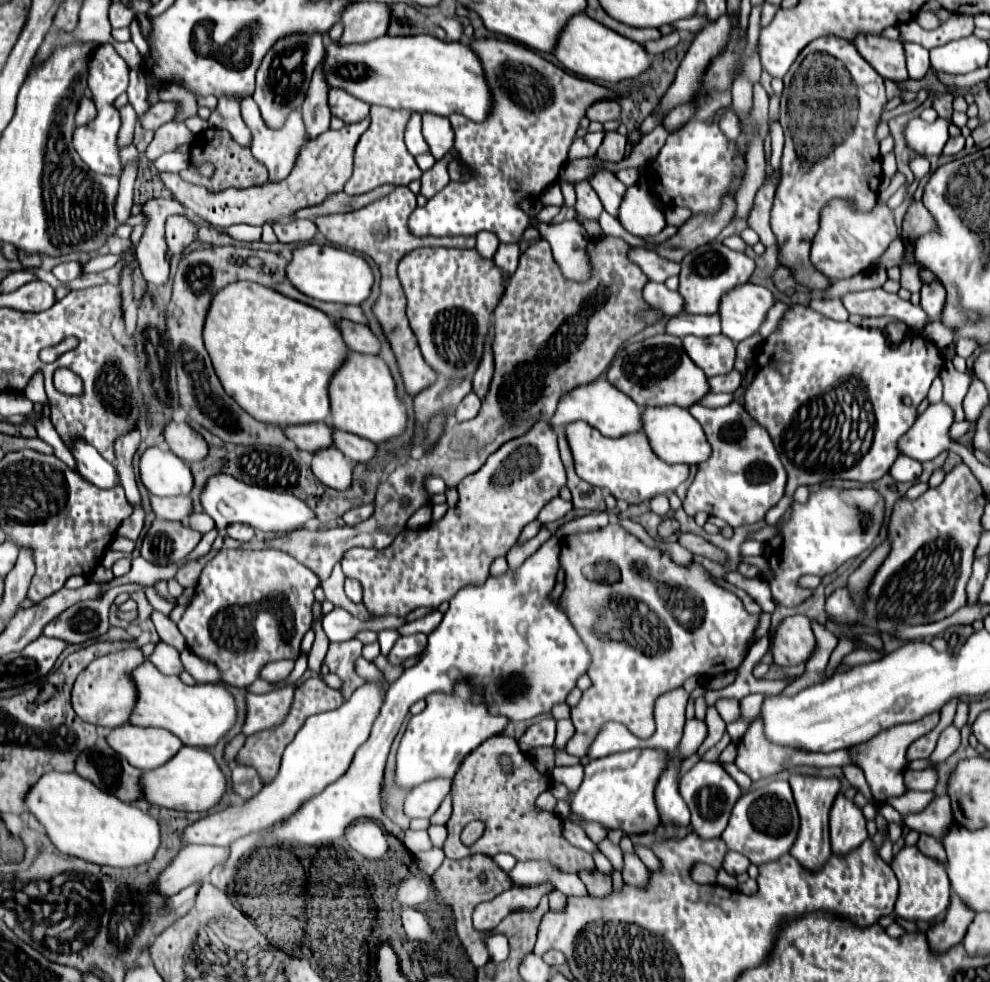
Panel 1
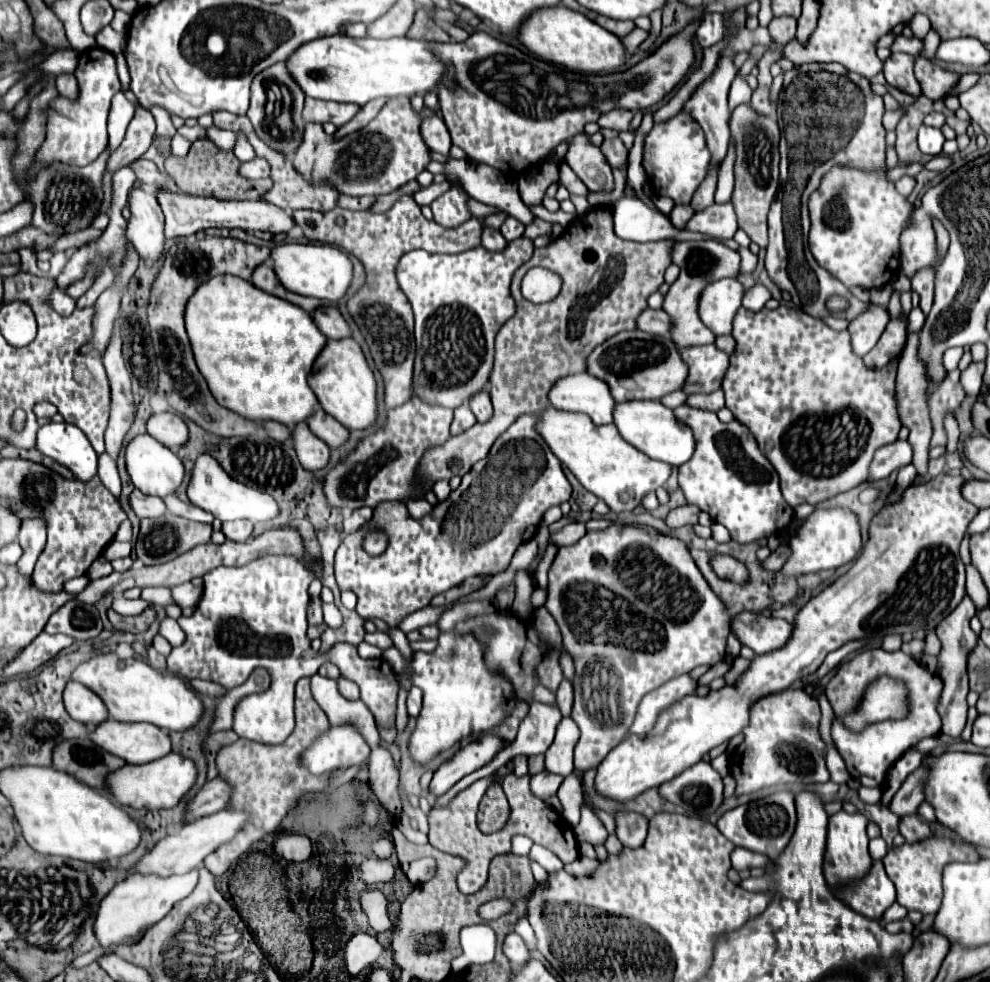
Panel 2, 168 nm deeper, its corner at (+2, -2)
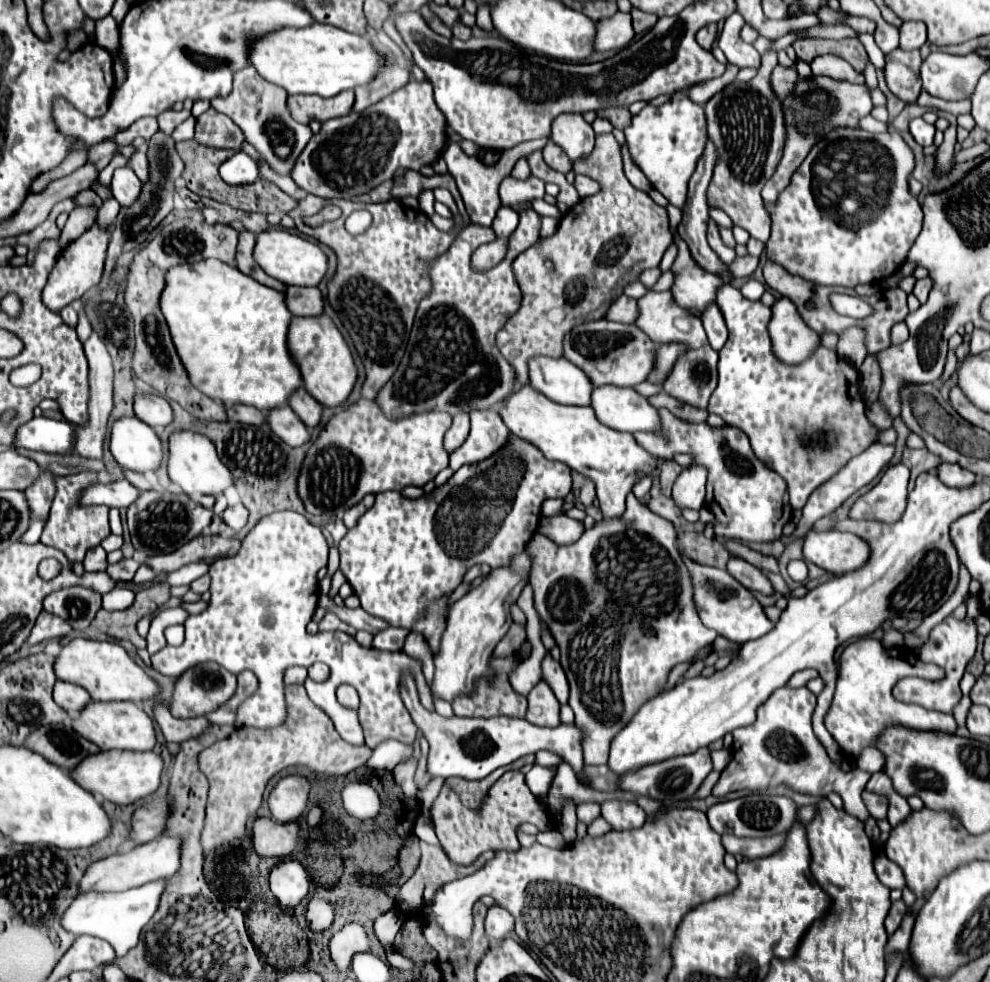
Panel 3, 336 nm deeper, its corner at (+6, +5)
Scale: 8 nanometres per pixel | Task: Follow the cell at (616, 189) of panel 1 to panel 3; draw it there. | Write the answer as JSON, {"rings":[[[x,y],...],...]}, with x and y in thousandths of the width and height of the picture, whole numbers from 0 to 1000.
{"rings":[[[582,115],[560,121],[556,142],[560,142],[560,146],[572,154],[578,166],[584,162],[592,162],[600,152],[600,133],[588,121],[588,117]]]}

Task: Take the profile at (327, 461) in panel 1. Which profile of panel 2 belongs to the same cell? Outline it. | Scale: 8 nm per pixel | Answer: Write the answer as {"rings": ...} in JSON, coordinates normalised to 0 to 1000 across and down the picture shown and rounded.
{"rings":[[[309,430],[297,434],[297,448],[295,448],[295,452],[297,452],[297,458],[301,462],[303,473],[309,479],[323,479],[323,477],[331,475],[333,456],[323,446],[319,446],[313,440]]]}

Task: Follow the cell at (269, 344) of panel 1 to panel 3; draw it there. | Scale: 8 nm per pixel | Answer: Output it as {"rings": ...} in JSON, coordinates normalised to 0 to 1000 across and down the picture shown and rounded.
{"rings":[[[202,266],[202,268],[196,268],[196,270],[180,270],[176,274],[172,274],[170,282],[168,282],[168,298],[164,298],[164,319],[172,331],[172,339],[176,343],[176,351],[180,355],[180,362],[184,364],[184,370],[188,372],[188,378],[192,380],[192,388],[198,396],[202,396],[206,402],[214,404],[214,406],[222,406],[228,414],[234,414],[234,412],[255,412],[259,416],[265,416],[267,421],[273,421],[275,416],[281,416],[285,412],[291,410],[293,402],[305,394],[305,384],[303,384],[303,376],[297,368],[297,364],[293,362],[291,357],[291,333],[293,333],[293,327],[295,327],[295,319],[289,311],[289,304],[285,298],[257,286],[255,282],[248,282],[246,278],[242,278],[238,272],[234,270],[228,270],[224,266]]]}

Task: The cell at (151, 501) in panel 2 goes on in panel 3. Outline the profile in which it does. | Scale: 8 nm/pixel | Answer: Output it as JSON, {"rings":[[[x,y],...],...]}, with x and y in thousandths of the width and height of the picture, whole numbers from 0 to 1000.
{"rings":[[[123,488],[117,492],[99,492],[93,494],[93,498],[87,498],[83,512],[85,514],[109,514],[109,516],[119,516],[119,518],[129,518],[137,508],[141,506],[141,498],[137,498],[131,490]]]}

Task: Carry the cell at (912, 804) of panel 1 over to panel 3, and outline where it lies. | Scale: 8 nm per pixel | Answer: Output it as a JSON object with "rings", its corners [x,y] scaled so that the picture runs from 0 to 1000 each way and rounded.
{"rings":[[[814,700],[784,702],[776,714],[766,720],[766,732],[749,742],[743,742],[739,759],[739,775],[729,785],[719,810],[729,812],[745,803],[776,803],[784,799],[796,799],[806,808],[836,810],[846,808],[853,816],[853,826],[859,826],[867,834],[875,834],[877,826],[869,814],[879,787],[871,783],[851,785],[846,783],[826,751],[820,744],[820,726],[824,720],[824,708]]]}

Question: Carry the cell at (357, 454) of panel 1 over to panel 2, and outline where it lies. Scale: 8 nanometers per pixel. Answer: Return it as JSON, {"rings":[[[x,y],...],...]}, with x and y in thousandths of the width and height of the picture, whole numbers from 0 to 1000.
{"rings":[[[323,413],[319,415],[317,424],[313,424],[313,428],[309,428],[309,430],[311,430],[311,436],[323,448],[327,448],[333,456],[343,454],[352,446],[352,438],[345,432],[341,432],[341,428],[337,428],[333,422],[329,422]]]}

